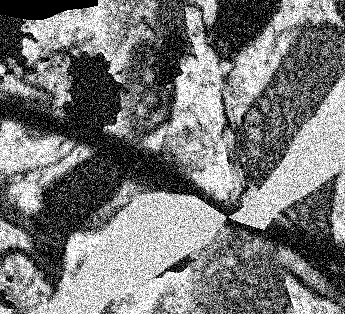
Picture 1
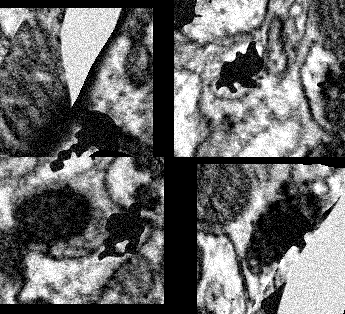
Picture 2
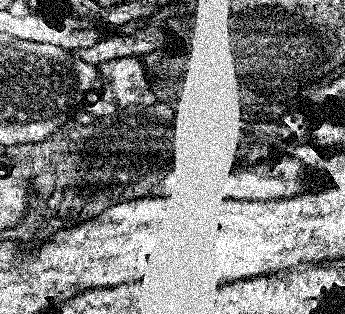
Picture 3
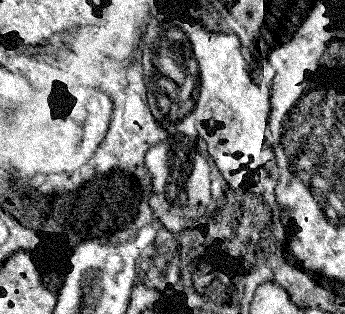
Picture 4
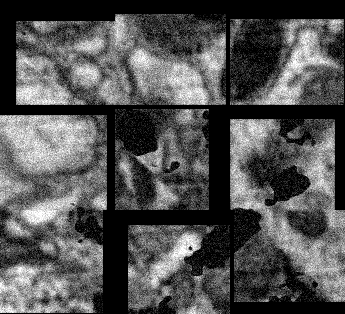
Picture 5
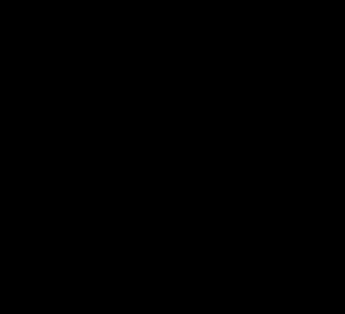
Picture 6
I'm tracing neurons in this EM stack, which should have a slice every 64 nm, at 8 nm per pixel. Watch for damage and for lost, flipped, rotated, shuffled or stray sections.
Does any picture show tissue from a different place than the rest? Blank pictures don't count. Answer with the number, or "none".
3

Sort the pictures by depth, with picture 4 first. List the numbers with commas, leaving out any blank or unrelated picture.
4, 1, 2, 5

